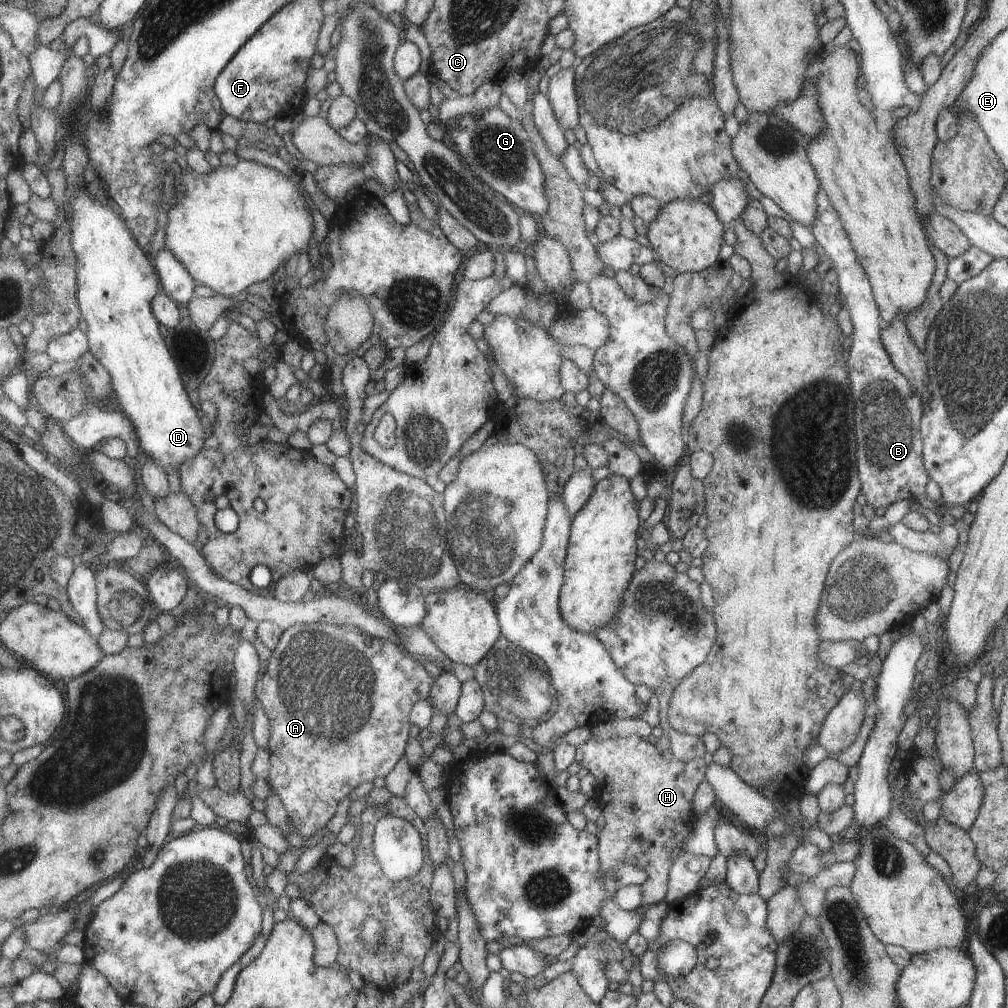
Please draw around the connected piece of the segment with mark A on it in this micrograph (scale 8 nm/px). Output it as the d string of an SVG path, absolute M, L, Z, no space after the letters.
M311 623L296 624L281 631L278 642L270 652L268 665L265 672L256 680L254 684L254 698L259 701L269 723L268 749L270 758L270 769L266 783L270 790L281 801L287 816L292 822L293 828L299 832L303 840L311 838L313 834L325 833L324 826L327 821L335 814L337 803L345 798L356 786L362 782L372 781L380 776L383 778L395 763L404 755L405 745L409 738L410 720L408 719L411 707L418 700L428 697L429 689L433 684L434 678L421 666L419 661L411 658L410 654L401 650L397 643L379 637L369 636L360 631L356 626L337 626L334 624Z

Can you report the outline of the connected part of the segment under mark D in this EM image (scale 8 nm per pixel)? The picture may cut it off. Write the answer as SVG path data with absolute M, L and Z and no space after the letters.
M85 189L74 191L69 200L73 216L68 220L71 229L71 249L76 256L76 301L86 322L88 350L108 369L115 406L132 422L139 448L167 474L185 461L191 460L203 444L201 413L196 411L183 388L176 364L159 334L159 323L153 316L150 300L161 290L151 263L152 258L136 243L125 221L113 212L111 203L101 206L91 200Z

